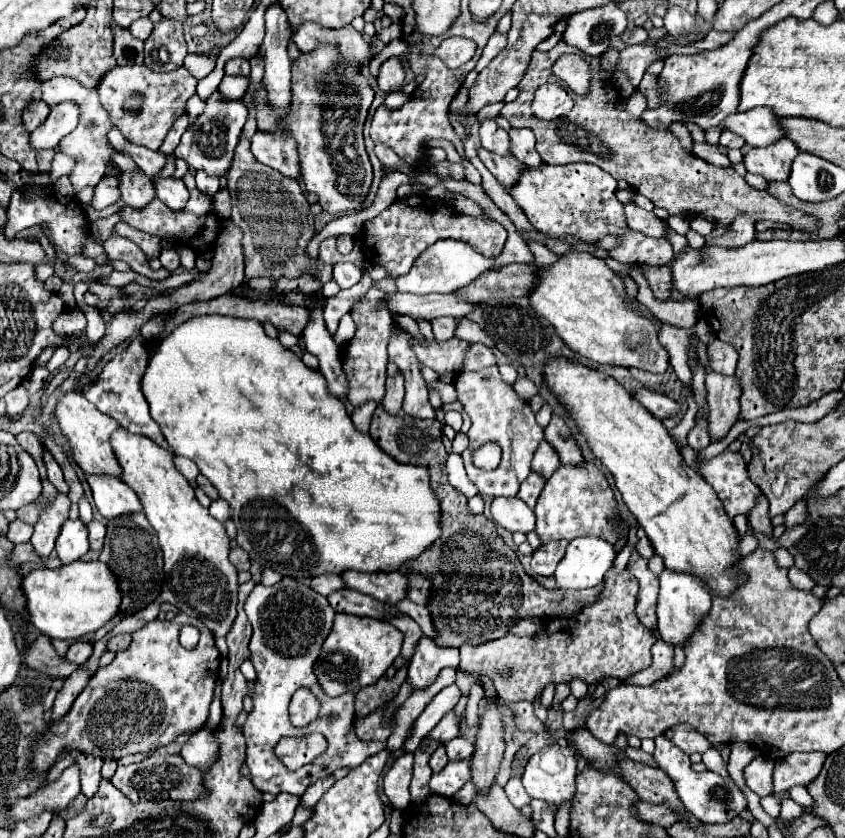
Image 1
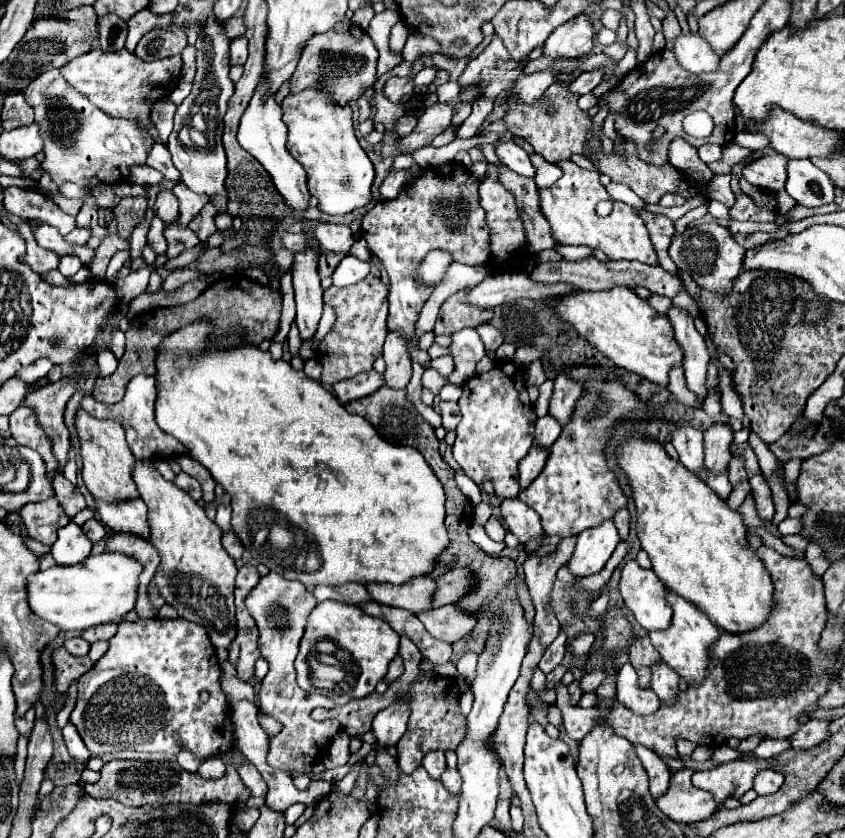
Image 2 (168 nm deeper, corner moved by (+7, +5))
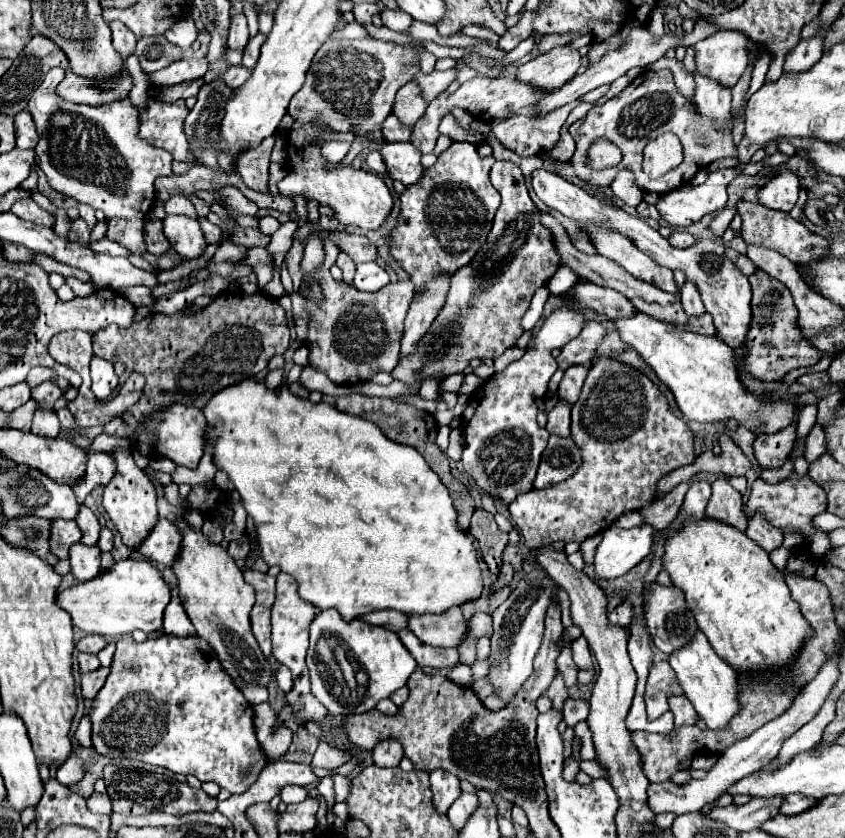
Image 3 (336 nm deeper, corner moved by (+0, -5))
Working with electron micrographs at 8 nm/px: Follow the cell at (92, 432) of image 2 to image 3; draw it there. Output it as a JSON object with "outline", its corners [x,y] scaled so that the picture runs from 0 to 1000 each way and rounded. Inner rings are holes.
{"outline":[[[133,538],[140,562],[133,569],[133,574],[123,581],[123,607],[128,612],[128,617],[133,619],[133,624],[137,626],[137,631],[144,638],[144,646],[149,653],[159,655],[163,653],[163,648],[168,648],[168,643],[173,638],[178,638],[178,629],[182,629],[182,624],[187,622],[187,607],[185,607],[185,581],[182,576],[168,564],[168,560],[159,553],[156,543],[149,538]]]}

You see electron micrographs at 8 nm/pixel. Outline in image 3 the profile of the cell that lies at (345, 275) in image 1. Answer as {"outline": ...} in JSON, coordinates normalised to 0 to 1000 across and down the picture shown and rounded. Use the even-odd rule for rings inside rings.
{"outline":[[[426,314],[419,331],[419,342],[426,347],[450,347],[462,338],[459,326],[447,314]]]}

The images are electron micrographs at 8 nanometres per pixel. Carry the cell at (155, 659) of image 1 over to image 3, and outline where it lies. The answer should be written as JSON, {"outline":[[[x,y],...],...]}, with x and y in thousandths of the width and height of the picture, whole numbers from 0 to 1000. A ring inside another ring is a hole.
{"outline":[[[147,758],[137,767],[133,801],[121,825],[111,832],[109,858],[109,889],[118,901],[135,906],[161,906],[178,913],[196,915],[199,920],[215,925],[232,925],[239,934],[253,932],[275,949],[284,949],[305,930],[317,903],[303,884],[298,863],[301,848],[286,825],[282,825],[275,810],[260,796],[251,772],[237,760],[206,760],[192,758],[182,765],[161,767],[154,758]],[[293,918],[293,927],[286,920]]]}

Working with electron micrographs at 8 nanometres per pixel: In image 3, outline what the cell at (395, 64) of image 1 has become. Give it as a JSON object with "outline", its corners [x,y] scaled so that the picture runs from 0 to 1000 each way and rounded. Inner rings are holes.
{"outline":[[[480,99],[469,111],[466,123],[466,137],[473,142],[473,147],[490,152],[490,147],[504,135],[504,118],[499,116],[499,106],[492,99]]]}

